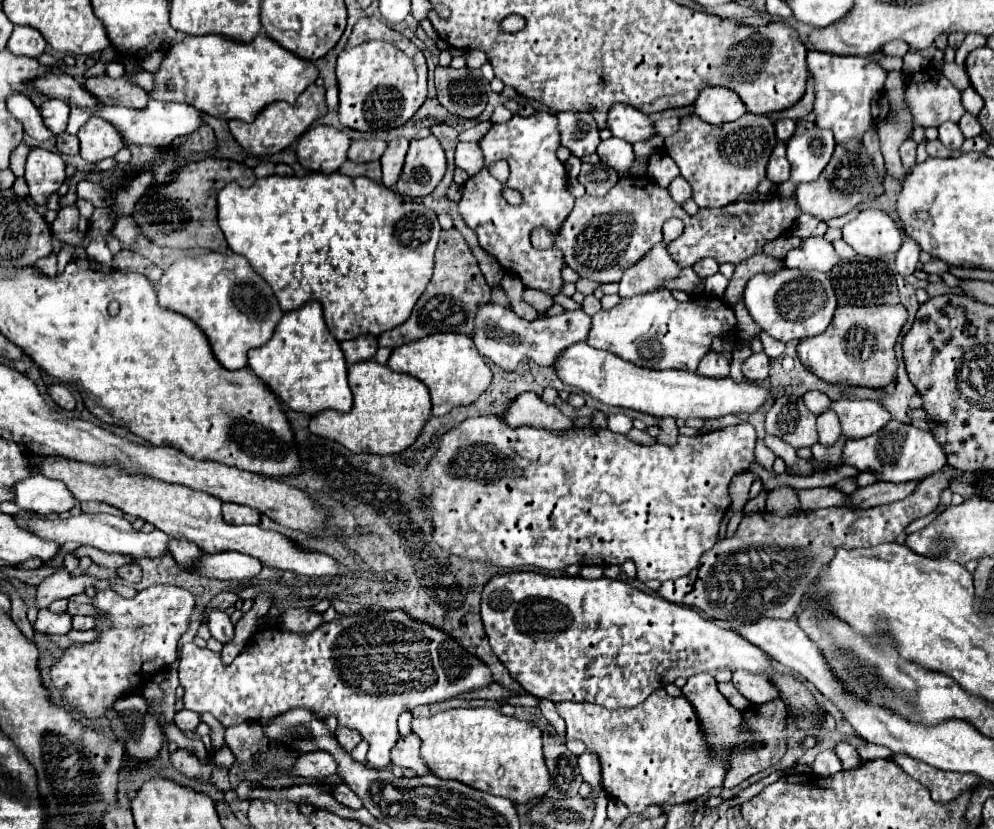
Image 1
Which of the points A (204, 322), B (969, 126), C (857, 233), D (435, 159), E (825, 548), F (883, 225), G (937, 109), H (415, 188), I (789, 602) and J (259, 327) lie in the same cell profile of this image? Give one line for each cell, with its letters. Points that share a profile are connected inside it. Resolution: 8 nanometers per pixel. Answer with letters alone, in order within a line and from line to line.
A J
B
C F
D H
E I
G

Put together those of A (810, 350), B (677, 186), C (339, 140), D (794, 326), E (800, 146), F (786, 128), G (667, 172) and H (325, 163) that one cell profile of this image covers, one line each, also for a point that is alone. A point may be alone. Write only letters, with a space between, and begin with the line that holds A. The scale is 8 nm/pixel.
A
B
C H
D
E
F
G

